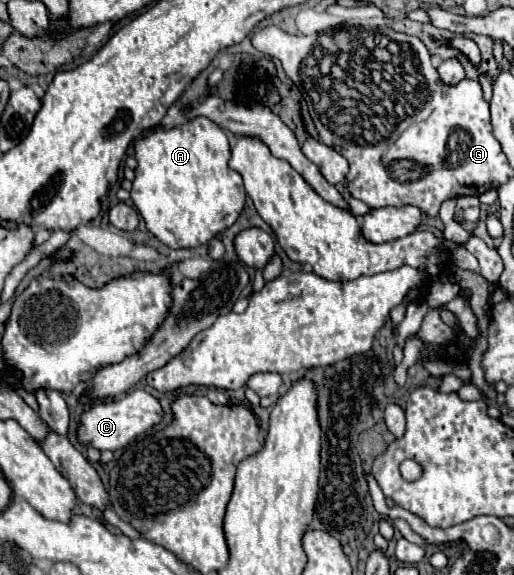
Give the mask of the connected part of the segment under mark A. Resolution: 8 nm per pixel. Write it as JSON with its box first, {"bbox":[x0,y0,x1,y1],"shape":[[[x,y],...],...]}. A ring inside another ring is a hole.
{"bbox":[132,117,244,249],"shape":[[[196,117],[192,121],[186,121],[180,127],[174,129],[156,129],[134,143],[136,151],[136,177],[132,183],[132,201],[138,209],[138,213],[144,217],[146,227],[168,247],[172,249],[184,249],[184,247],[200,247],[208,243],[216,233],[230,227],[240,211],[244,209],[244,181],[238,171],[232,171],[228,167],[230,159],[230,145],[226,139],[226,133],[208,117]]]}

